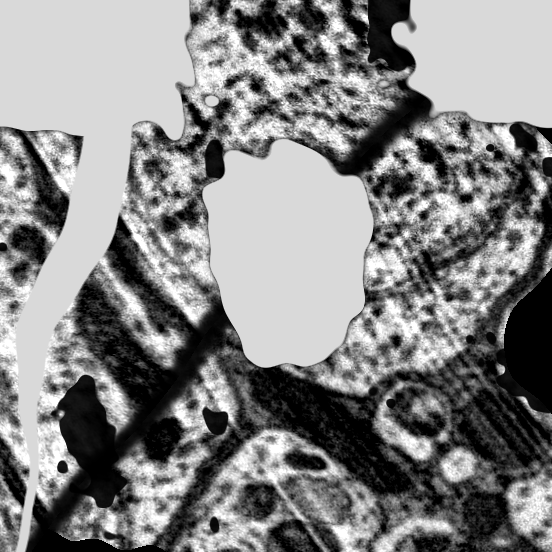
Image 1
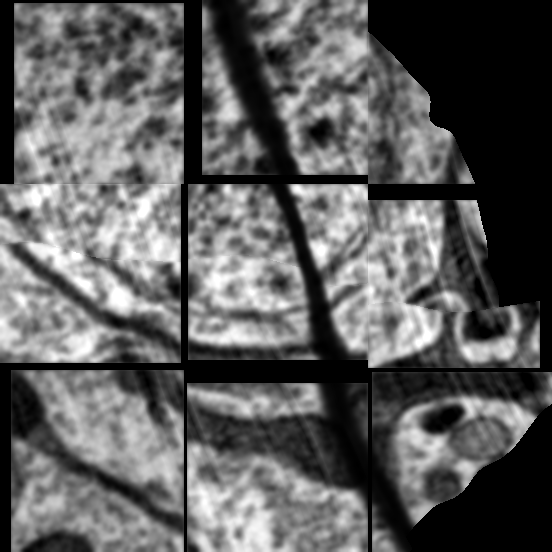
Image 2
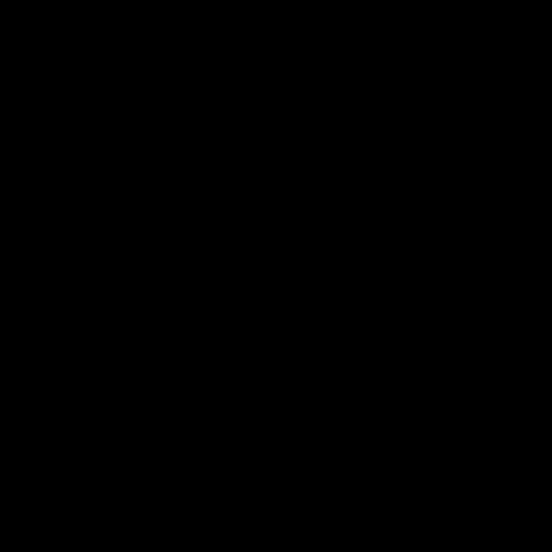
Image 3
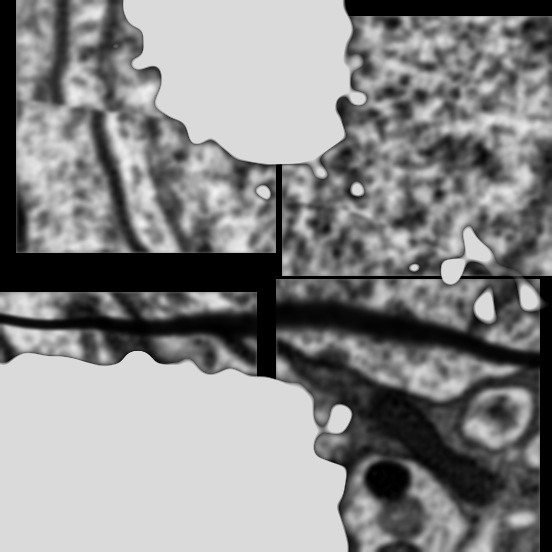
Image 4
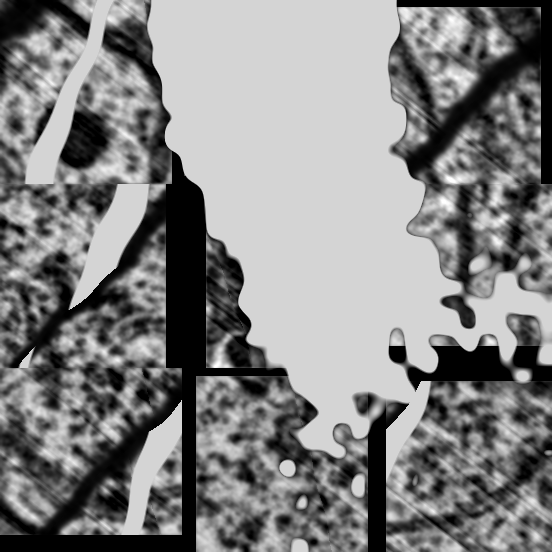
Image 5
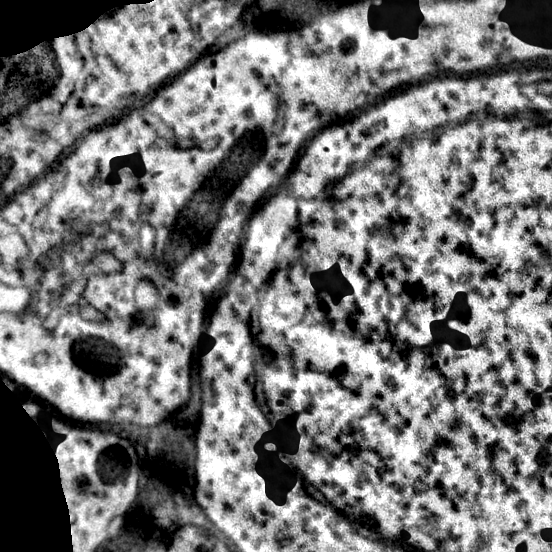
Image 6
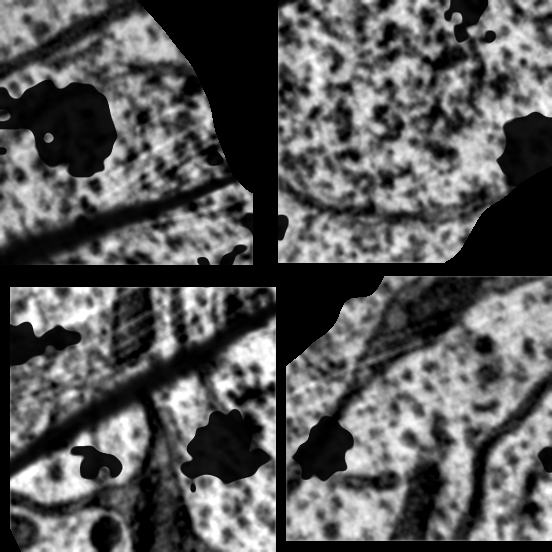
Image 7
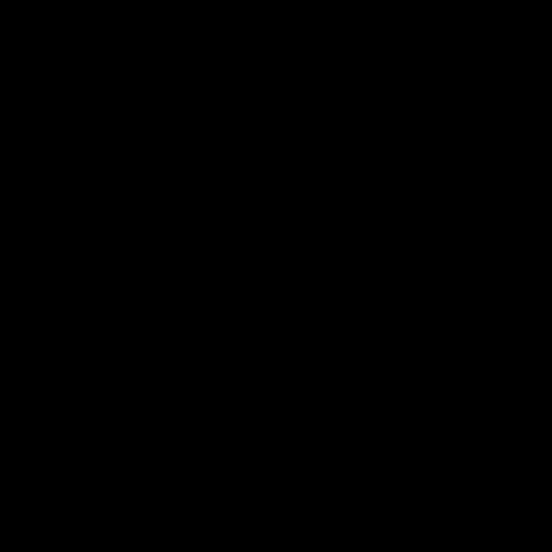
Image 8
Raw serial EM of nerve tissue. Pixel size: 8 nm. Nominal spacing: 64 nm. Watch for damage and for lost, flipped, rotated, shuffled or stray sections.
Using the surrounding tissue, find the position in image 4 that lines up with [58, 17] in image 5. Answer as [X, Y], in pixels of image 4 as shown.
[280, 360]

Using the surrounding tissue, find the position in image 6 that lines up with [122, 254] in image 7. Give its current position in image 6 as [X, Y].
[506, 343]

